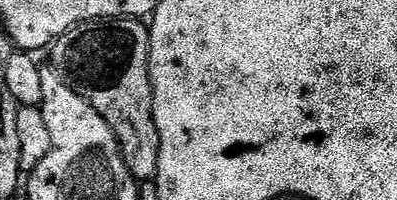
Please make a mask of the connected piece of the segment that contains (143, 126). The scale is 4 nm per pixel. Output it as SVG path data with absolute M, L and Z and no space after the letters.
M117 18L108 26L111 27L106 30L103 24L84 24L62 34L53 47L55 66L67 77L66 85L79 93L90 106L97 108L99 115L107 121L119 141L129 172L136 183L142 184L154 179L161 152L161 136L155 123L151 87L151 31L146 21L137 18Z

